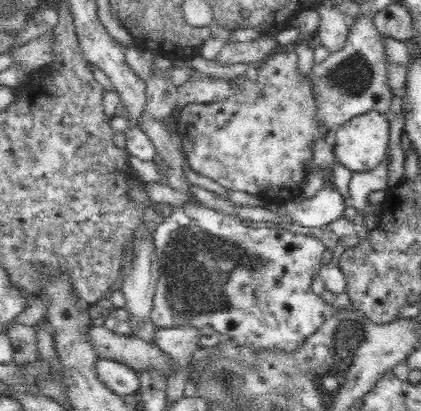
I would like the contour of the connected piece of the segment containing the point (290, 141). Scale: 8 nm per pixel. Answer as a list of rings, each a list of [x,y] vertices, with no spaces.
[[[295,51],[272,52],[271,56],[268,56],[268,60],[257,69],[256,80],[250,80],[246,75],[238,76],[232,80],[232,86],[235,86],[235,93],[232,93],[228,100],[220,100],[220,102],[210,102],[208,104],[191,103],[184,106],[179,112],[176,120],[177,131],[187,164],[192,167],[194,172],[212,178],[212,180],[221,184],[228,191],[234,189],[248,192],[248,194],[267,194],[272,196],[272,198],[278,196],[278,198],[284,198],[285,200],[295,199],[300,195],[300,184],[302,184],[302,180],[304,180],[304,176],[306,176],[306,172],[308,172],[308,168],[310,168],[310,164],[313,162],[314,142],[316,142],[316,138],[324,138],[326,132],[328,132],[328,125],[320,119],[320,113],[318,113],[318,104],[316,95],[314,95],[314,89],[312,89],[312,81],[308,78],[308,74],[302,76],[302,72],[300,72],[298,55],[296,55]]]

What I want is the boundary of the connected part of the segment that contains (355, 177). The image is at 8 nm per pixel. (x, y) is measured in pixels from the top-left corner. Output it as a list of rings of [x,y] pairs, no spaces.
[[[388,159],[380,162],[376,168],[364,172],[352,172],[349,182],[350,205],[358,211],[366,212],[367,198],[370,192],[388,189]]]

